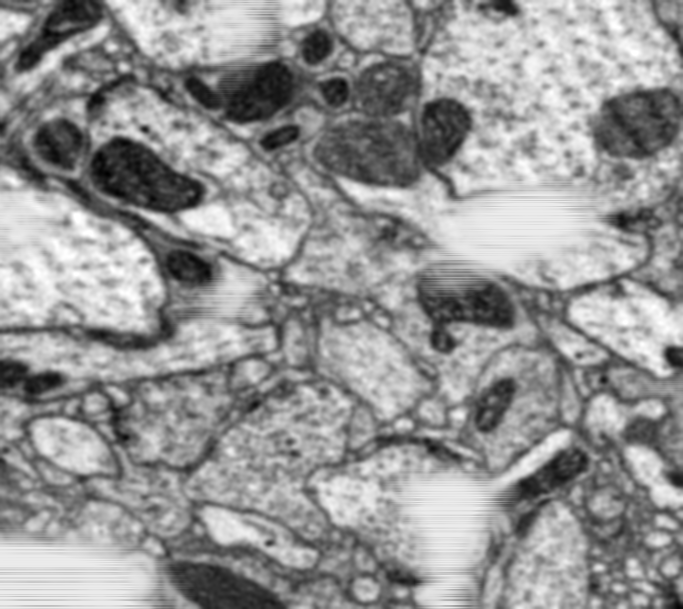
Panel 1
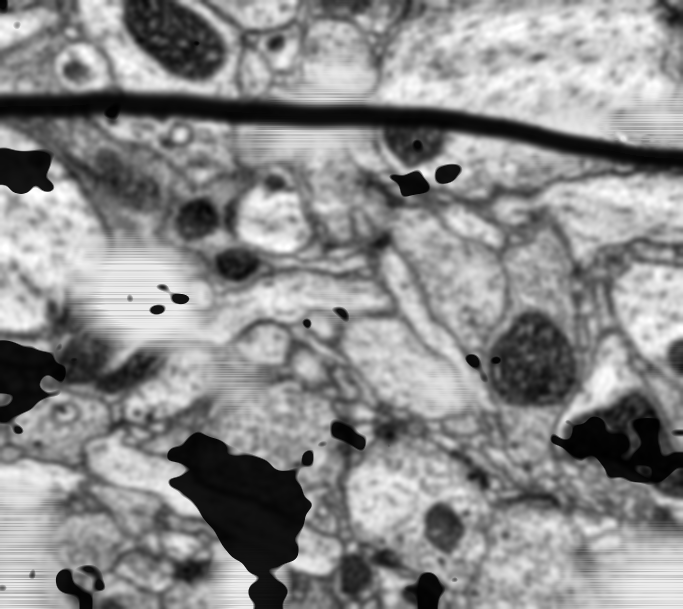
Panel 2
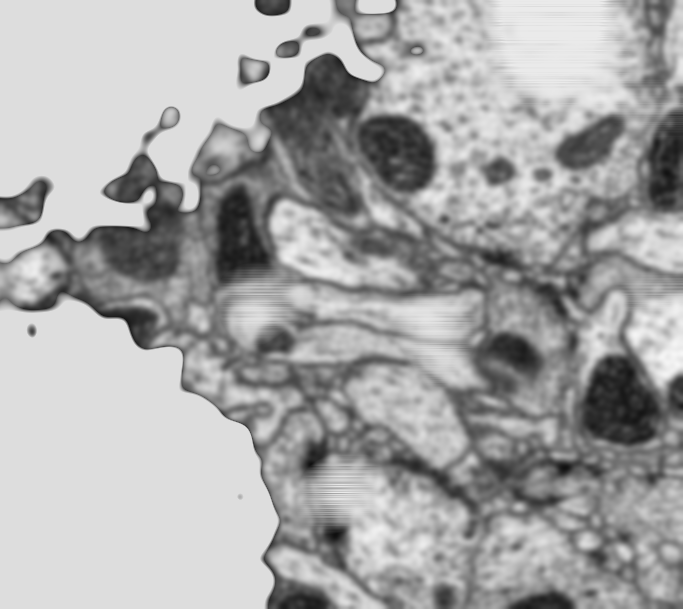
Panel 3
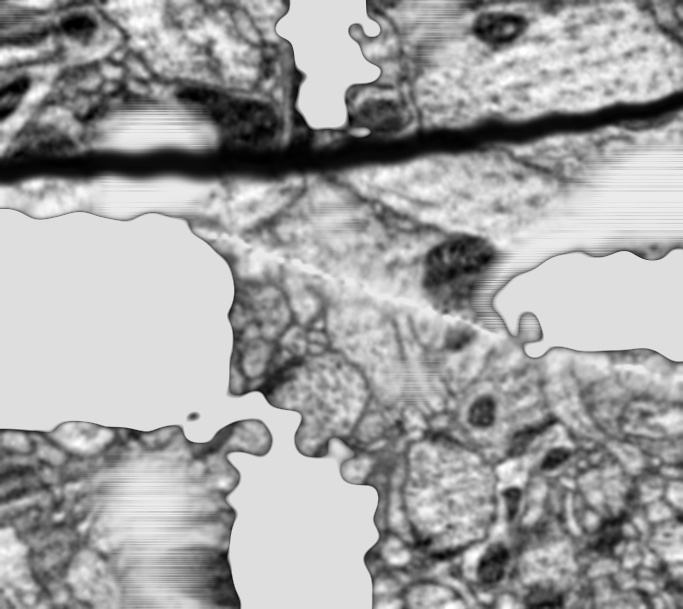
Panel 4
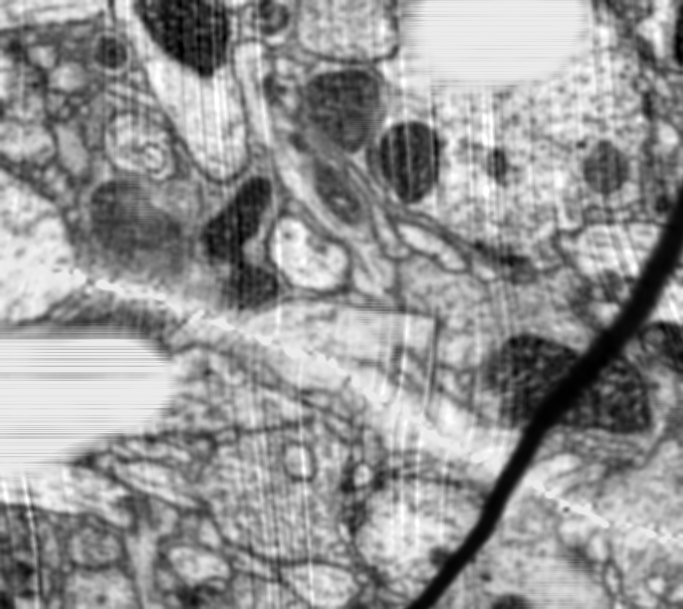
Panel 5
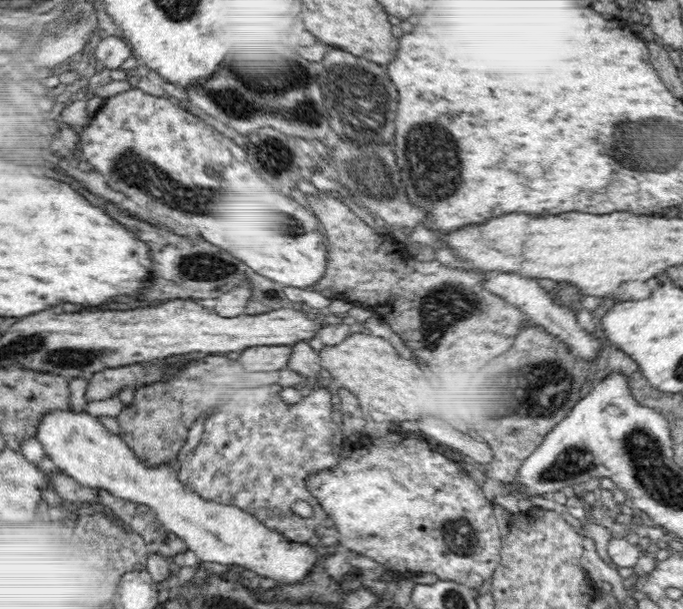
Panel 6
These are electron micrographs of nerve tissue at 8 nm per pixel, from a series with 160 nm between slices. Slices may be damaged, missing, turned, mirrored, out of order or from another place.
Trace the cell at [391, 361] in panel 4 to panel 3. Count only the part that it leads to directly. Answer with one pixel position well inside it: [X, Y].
[400, 395]

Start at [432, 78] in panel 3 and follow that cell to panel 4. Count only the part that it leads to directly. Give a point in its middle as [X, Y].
[534, 106]

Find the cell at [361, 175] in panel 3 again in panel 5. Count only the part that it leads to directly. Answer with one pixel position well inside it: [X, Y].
[420, 240]

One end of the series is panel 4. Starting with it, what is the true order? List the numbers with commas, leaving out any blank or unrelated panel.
4, 1, 6, 2, 5, 3

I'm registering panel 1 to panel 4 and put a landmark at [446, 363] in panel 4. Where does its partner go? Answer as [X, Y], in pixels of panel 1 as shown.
[453, 370]

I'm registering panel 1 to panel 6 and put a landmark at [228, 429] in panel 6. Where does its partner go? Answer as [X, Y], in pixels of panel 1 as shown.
[234, 443]

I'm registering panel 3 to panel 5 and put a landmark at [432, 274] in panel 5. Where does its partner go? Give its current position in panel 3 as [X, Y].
[438, 268]

